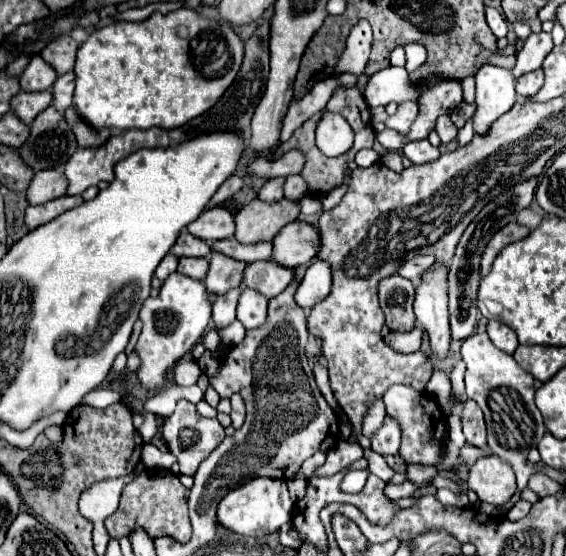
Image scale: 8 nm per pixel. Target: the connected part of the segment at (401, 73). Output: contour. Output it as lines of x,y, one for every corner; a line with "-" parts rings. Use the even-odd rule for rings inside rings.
386,68
370,76
366,88
364,88
364,98
370,108
376,106
386,106
390,102
404,102
404,100
418,100
426,90
432,90
444,82
442,76
432,74
422,82
412,82
406,68

